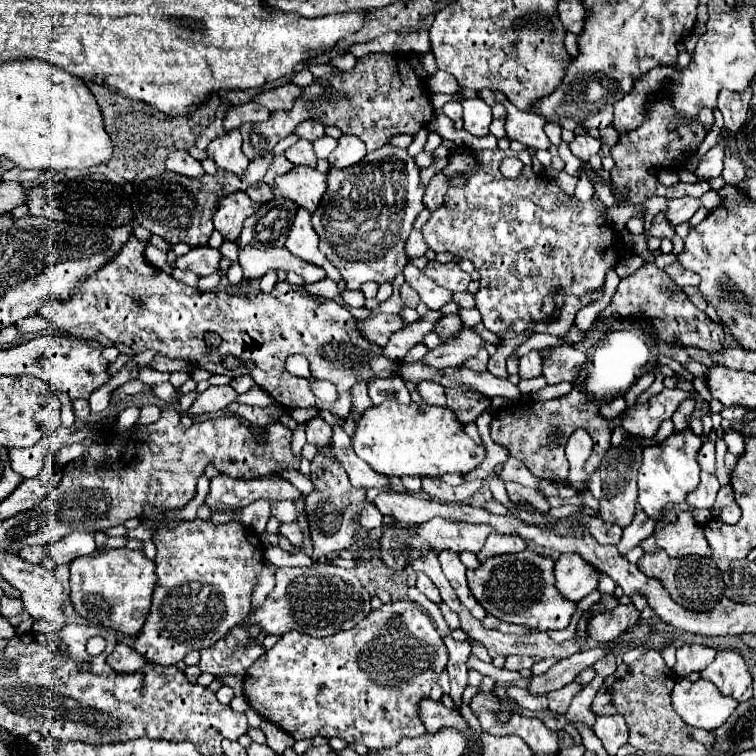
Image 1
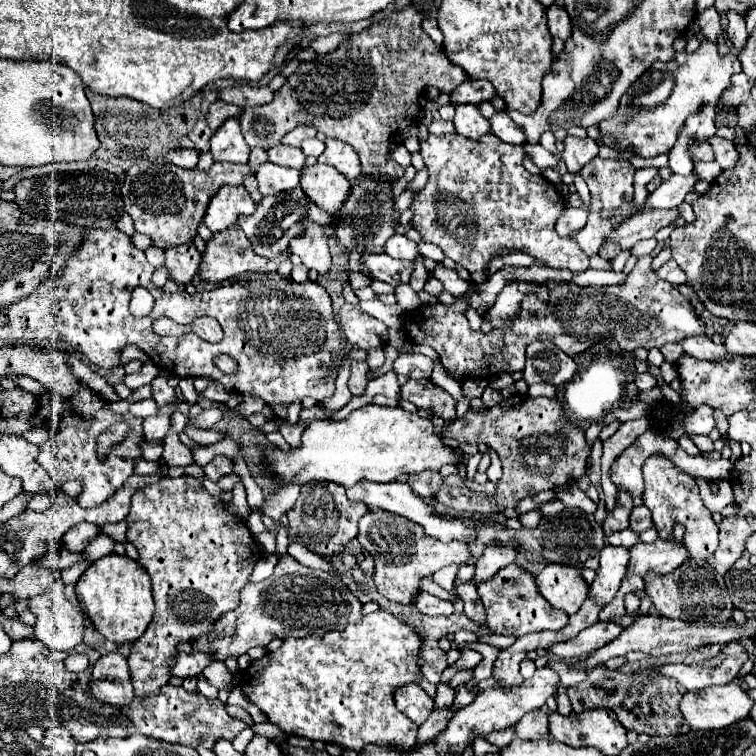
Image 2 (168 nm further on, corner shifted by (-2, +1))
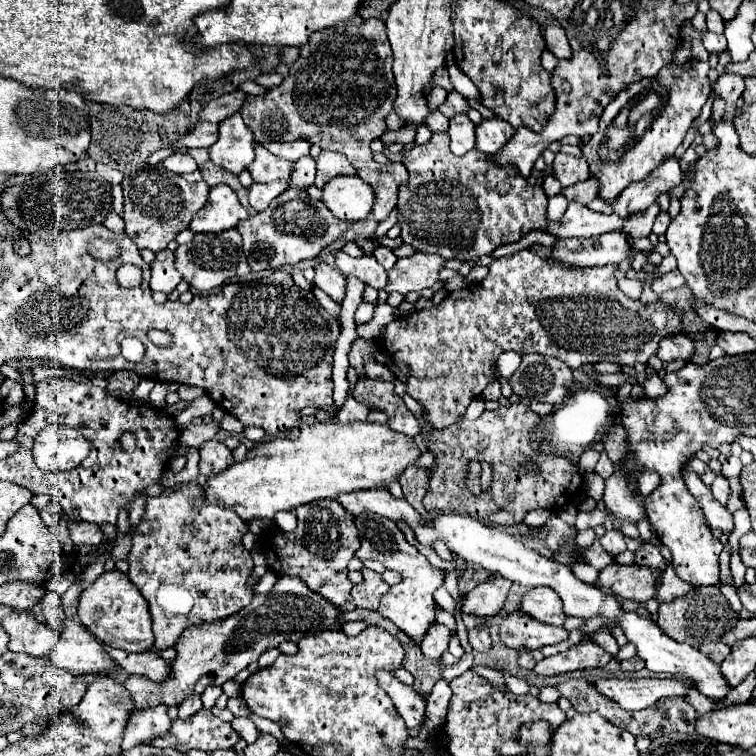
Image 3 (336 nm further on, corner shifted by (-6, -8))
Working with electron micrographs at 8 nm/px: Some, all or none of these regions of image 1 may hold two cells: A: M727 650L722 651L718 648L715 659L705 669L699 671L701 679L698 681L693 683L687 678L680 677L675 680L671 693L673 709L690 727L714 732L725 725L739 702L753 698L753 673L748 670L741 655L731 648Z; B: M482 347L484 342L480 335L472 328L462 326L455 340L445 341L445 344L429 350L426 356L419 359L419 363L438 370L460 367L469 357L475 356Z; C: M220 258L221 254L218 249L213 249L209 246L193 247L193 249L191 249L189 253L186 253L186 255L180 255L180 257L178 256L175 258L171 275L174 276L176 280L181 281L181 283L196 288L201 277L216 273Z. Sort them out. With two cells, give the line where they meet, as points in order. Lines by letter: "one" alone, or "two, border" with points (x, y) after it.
A: two, border (701, 679), (709, 680), (723, 695), (731, 696), (738, 702)
B: one
C: two, border (173, 268), (191, 270), (200, 277)

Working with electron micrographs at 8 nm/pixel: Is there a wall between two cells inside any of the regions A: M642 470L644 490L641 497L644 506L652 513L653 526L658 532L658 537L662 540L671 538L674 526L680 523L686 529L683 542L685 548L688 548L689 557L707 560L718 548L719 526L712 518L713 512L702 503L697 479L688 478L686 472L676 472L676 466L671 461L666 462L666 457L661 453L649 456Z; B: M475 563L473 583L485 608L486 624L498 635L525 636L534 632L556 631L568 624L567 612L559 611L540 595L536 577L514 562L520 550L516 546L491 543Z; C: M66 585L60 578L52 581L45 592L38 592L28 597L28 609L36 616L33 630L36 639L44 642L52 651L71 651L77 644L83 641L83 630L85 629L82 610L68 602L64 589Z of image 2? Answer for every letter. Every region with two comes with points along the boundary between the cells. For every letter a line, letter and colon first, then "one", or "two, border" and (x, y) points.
A: one
B: two, border (513, 562), (504, 565), (490, 578), (475, 583)
C: one

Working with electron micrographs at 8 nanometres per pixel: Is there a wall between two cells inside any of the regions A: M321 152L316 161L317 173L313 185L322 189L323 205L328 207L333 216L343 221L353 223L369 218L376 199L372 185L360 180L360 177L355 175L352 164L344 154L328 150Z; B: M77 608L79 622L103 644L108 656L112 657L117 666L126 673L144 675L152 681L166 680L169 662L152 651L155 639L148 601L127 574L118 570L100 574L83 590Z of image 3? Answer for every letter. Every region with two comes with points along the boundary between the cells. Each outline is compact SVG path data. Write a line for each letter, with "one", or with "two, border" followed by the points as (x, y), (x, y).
A: two, border (354, 174), (334, 176), (323, 188)
B: two, border (103, 645), (123, 648), (132, 652), (151, 650)

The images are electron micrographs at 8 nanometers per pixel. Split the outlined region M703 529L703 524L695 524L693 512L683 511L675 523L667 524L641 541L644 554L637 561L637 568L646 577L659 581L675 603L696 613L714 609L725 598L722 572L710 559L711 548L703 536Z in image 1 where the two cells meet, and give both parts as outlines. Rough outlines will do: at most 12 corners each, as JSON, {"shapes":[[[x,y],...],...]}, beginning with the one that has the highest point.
{"shapes":[[[683,511],[641,541],[644,554],[709,557],[703,524]],[[643,554],[637,568],[675,603],[708,612],[725,598],[709,557]]]}

